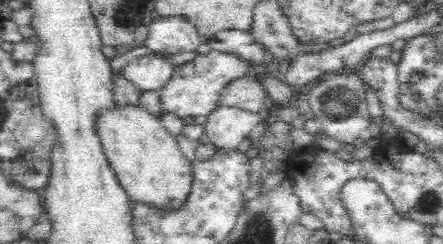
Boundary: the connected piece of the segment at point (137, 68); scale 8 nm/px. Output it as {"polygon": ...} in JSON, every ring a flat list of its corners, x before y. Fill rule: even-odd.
{"polygon":[[151,53,127,61,119,75,141,91,160,90,171,79,176,67,165,60,165,57]]}

